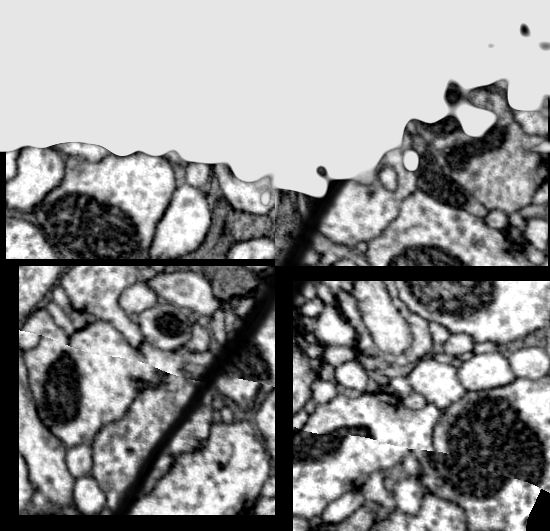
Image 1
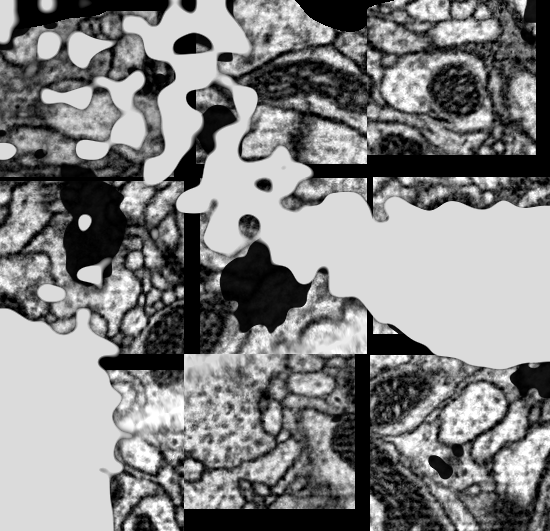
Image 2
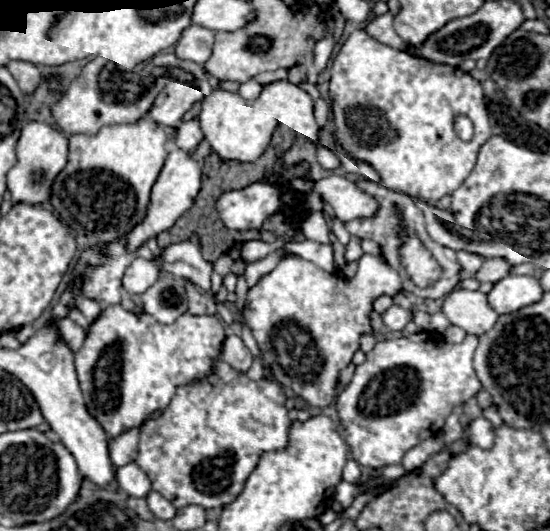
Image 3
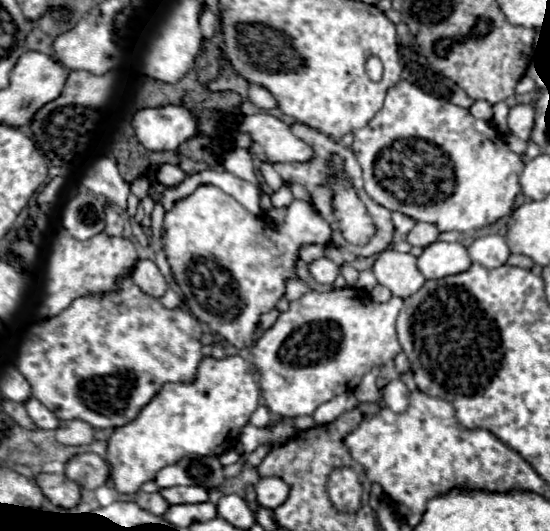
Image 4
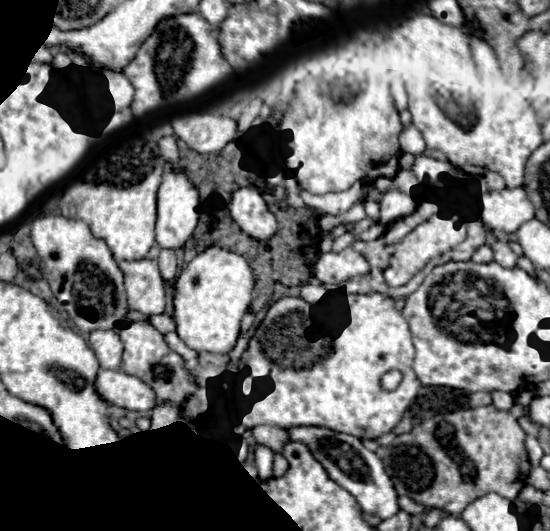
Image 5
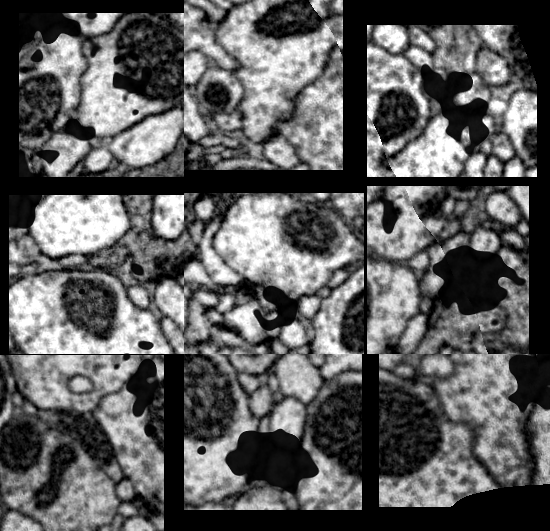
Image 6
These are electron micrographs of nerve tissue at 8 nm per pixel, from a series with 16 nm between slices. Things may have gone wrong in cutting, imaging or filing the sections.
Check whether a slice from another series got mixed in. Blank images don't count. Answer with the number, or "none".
2

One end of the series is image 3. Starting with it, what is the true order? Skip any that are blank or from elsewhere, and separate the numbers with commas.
3, 4, 6, 1, 5

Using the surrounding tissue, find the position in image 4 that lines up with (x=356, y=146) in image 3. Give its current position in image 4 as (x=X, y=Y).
(x=251, y=65)

